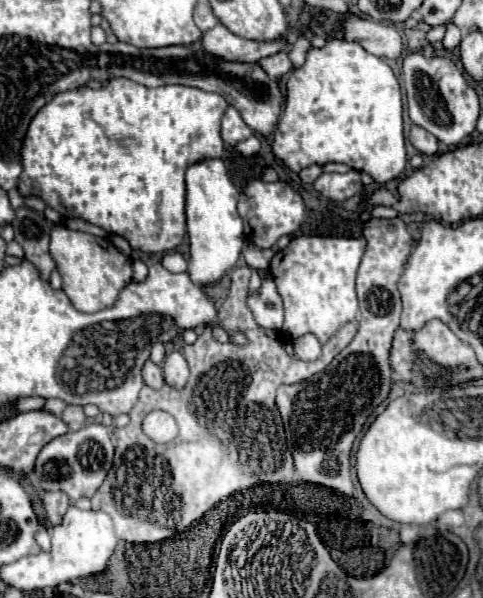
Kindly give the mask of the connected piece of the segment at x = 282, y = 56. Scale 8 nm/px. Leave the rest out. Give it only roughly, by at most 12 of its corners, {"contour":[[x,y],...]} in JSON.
{"contour":[[284,51],[260,59],[272,79],[294,71]]}

